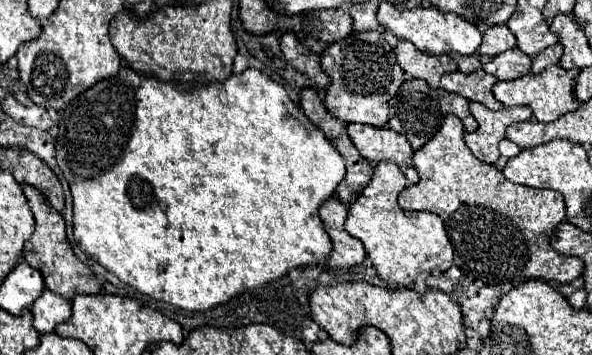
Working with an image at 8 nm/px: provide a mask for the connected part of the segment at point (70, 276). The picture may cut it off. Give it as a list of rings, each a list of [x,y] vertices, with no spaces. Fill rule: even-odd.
[[[22,185],[24,195],[28,199],[28,205],[34,213],[36,219],[36,227],[34,227],[34,235],[28,239],[28,243],[24,243],[24,251],[22,257],[28,261],[28,265],[32,265],[34,269],[38,269],[44,277],[44,285],[66,297],[72,299],[78,293],[86,293],[86,295],[94,295],[100,293],[102,285],[96,279],[96,275],[92,273],[92,269],[88,265],[84,265],[72,251],[68,239],[66,239],[66,231],[64,231],[64,219],[60,213],[56,213],[56,209],[48,203],[48,199],[44,197],[44,193],[32,185]]]

